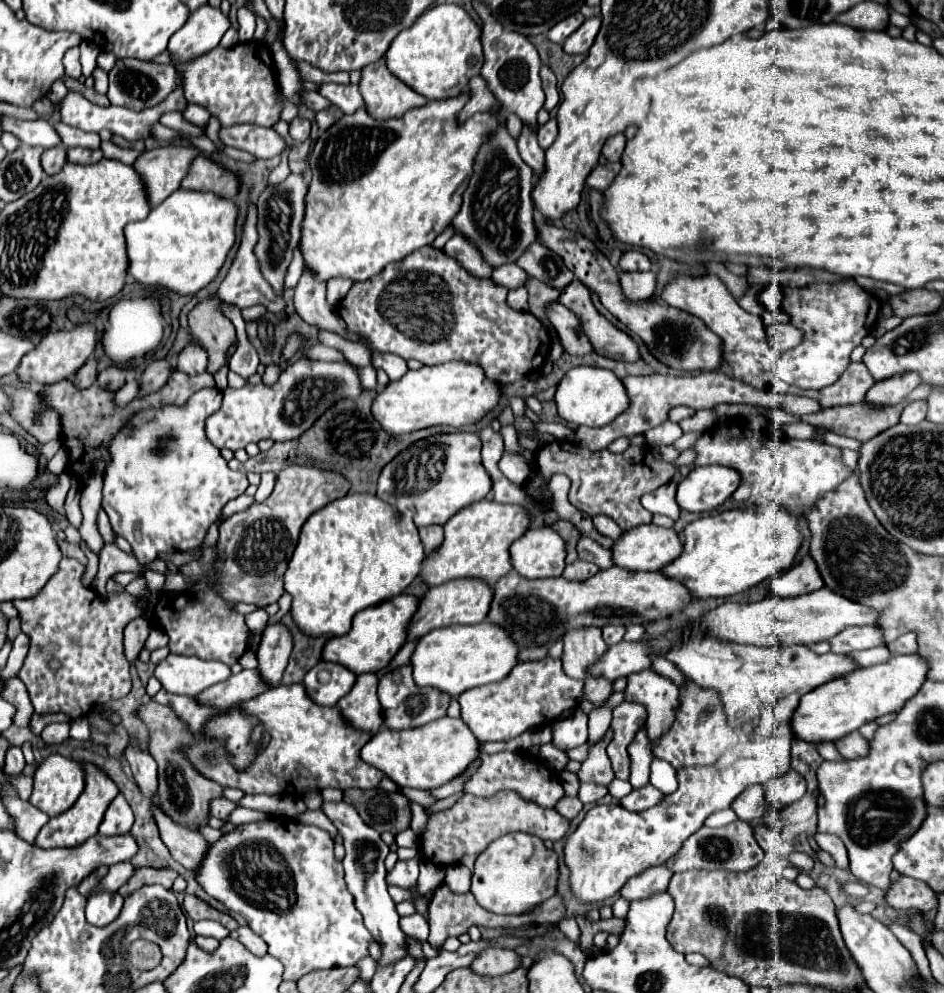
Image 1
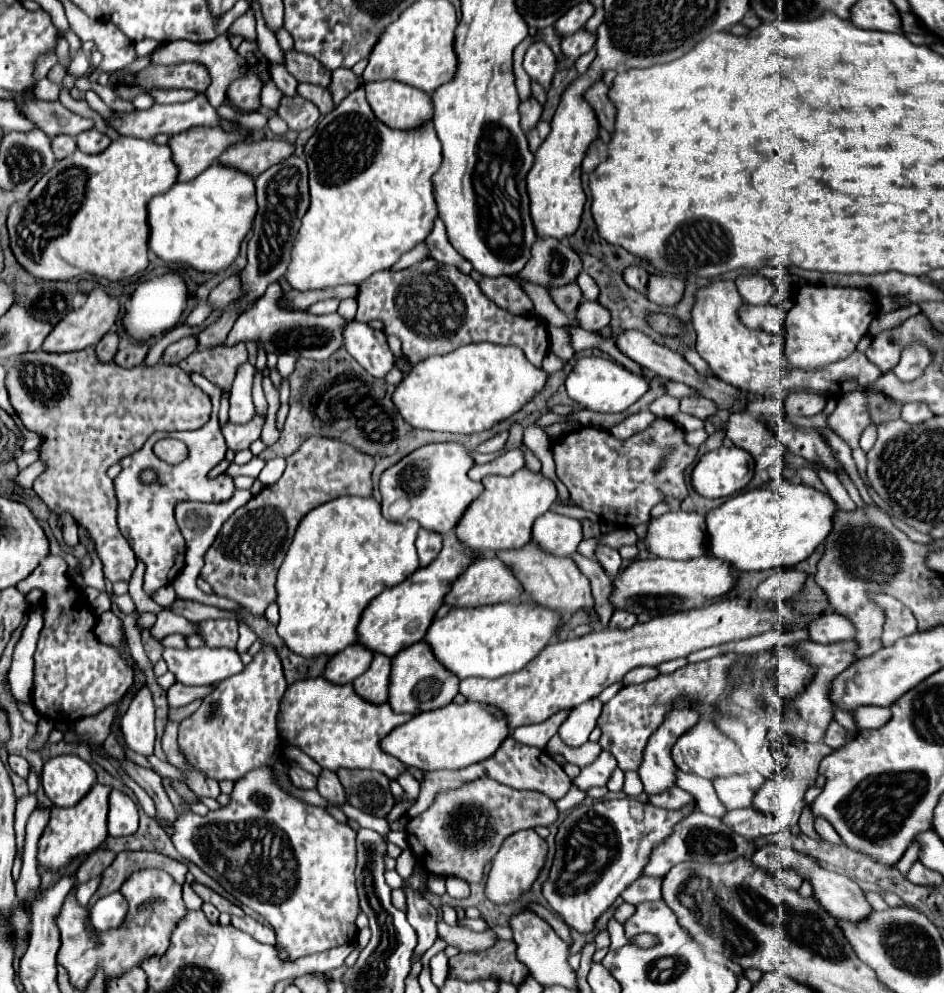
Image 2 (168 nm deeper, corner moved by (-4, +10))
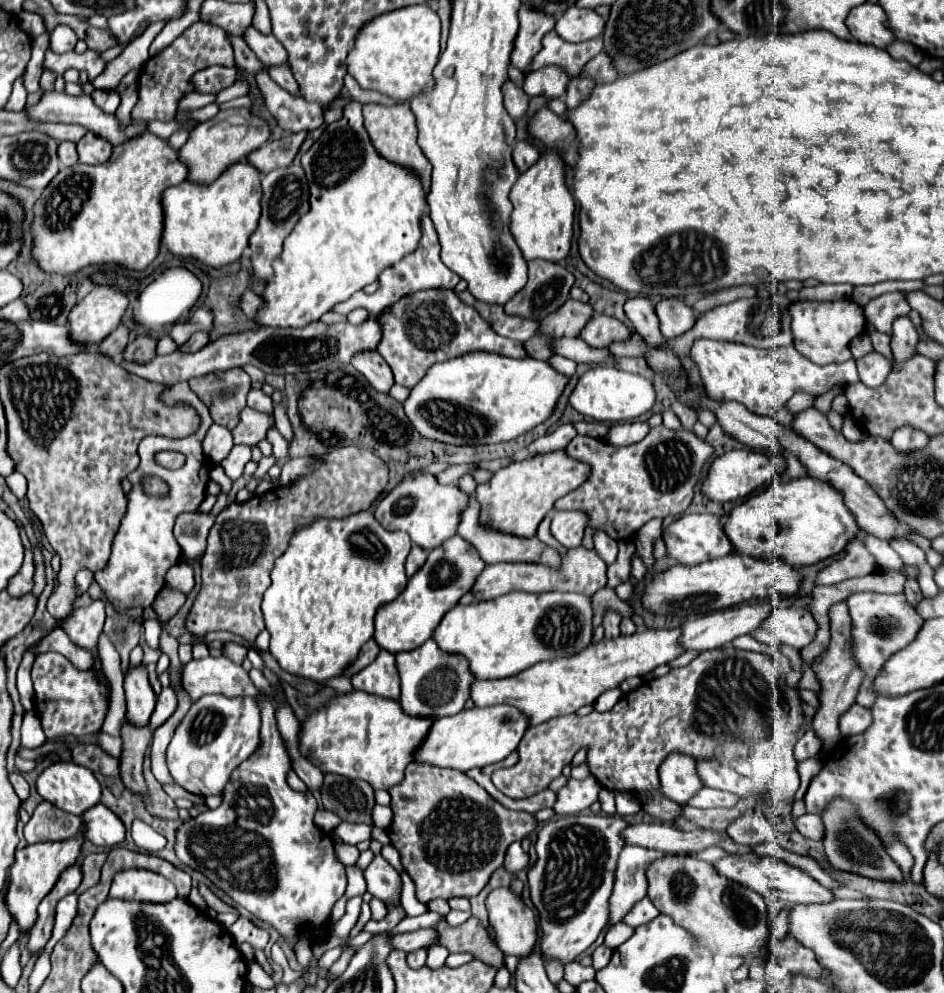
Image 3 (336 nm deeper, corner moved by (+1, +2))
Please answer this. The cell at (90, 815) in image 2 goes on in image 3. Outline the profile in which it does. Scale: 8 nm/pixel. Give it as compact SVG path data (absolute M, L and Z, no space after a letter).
M81 823L77 835L71 837L71 839L33 843L33 845L27 845L27 847L17 851L15 863L13 863L11 871L9 871L9 889L7 889L5 901L7 901L7 907L9 907L11 915L13 915L13 919L17 919L21 929L25 929L25 931L31 929L31 925L37 919L37 905L53 889L59 875L67 867L71 867L71 865L75 865L79 861L83 843L85 843L85 823Z

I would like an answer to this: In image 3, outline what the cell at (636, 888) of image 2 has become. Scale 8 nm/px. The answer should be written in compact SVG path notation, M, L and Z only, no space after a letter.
M643 897L641 901L637 901L637 905L633 905L633 909L623 917L623 923L631 925L631 927L639 927L643 923L649 923L651 919L655 919L659 915L659 911L655 909L655 905L649 901L649 897Z

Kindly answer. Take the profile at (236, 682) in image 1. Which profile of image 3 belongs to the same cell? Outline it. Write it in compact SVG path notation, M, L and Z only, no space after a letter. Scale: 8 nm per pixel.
M163 687L159 697L157 697L157 705L155 705L155 711L151 715L151 721L149 721L149 727L155 729L159 725L163 725L163 721L167 717L171 717L177 709L177 699L175 699L175 691L171 687Z

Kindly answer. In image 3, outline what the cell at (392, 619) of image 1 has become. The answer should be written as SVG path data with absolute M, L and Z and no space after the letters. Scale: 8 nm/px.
M455 535L437 549L429 551L425 565L409 579L405 591L377 611L373 633L377 645L389 653L417 649L431 637L443 615L471 589L483 567L485 563L477 557L477 549L473 549L473 545L469 545L461 535Z

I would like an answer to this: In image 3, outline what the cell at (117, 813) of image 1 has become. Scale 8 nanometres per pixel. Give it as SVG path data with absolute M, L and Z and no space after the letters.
M103 803L83 813L83 821L87 823L87 839L99 847L115 847L125 841L125 823Z

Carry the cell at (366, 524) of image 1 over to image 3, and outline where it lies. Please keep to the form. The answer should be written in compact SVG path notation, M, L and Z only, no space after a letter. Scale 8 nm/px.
M359 511L355 515L349 515L349 517L343 517L343 519L315 519L313 523L305 525L305 527L297 527L295 529L295 535L291 537L289 541L289 547L287 551L275 561L275 567L271 571L271 585L269 589L265 591L263 595L263 615L265 615L265 625L267 625L267 631L271 633L271 647L269 647L269 653L277 659L279 667L283 671L289 671L293 675L299 675L299 677L307 677L307 679L315 679L315 681L325 681L327 677L337 677L343 673L343 669L357 657L361 645L365 641L369 641L373 637L373 615L375 611L393 601L407 585L407 575L405 575L405 559L411 551L411 537L407 533L401 533L401 531L387 531L379 525L379 521L373 517L373 511Z

